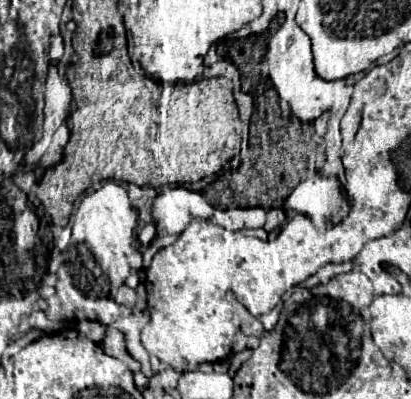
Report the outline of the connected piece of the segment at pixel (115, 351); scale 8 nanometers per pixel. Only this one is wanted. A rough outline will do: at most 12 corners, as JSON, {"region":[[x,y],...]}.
{"region":[[107,328],[99,342],[109,356],[123,356],[127,366],[137,372],[139,364],[125,352],[123,334]]}

